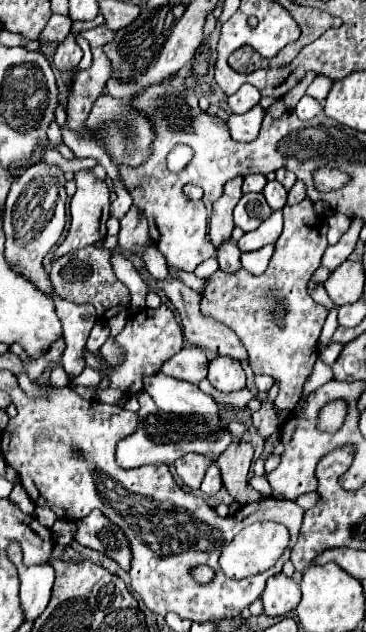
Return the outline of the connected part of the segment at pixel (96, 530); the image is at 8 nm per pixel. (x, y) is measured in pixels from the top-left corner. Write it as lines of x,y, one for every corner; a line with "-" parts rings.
93,510
89,516
77,520
75,540
87,548
103,552
105,556
113,558
123,570
129,570
131,550
127,538
99,510

